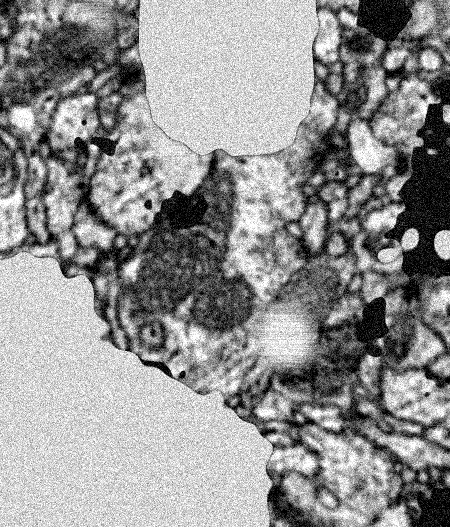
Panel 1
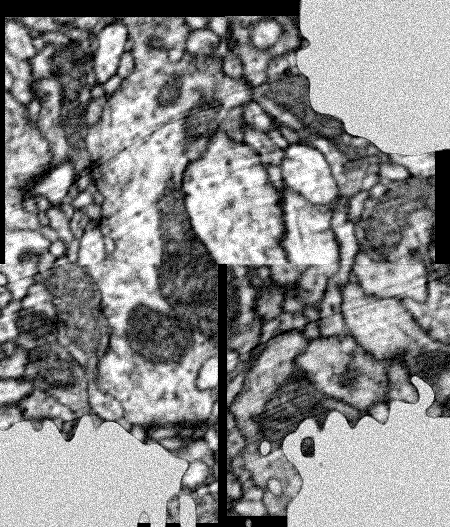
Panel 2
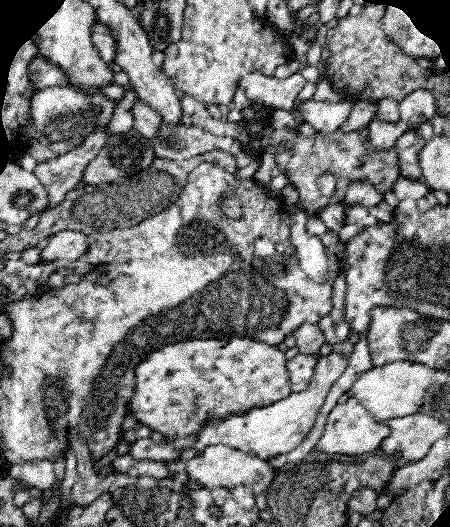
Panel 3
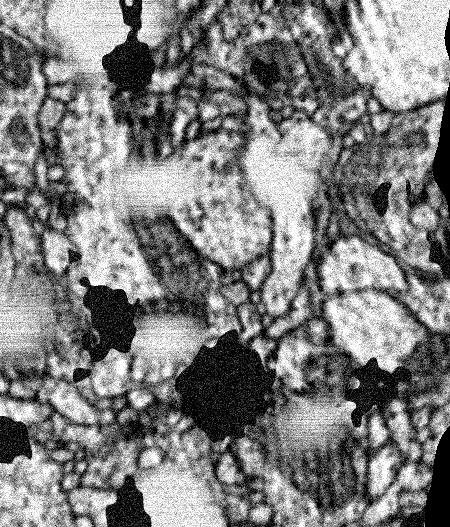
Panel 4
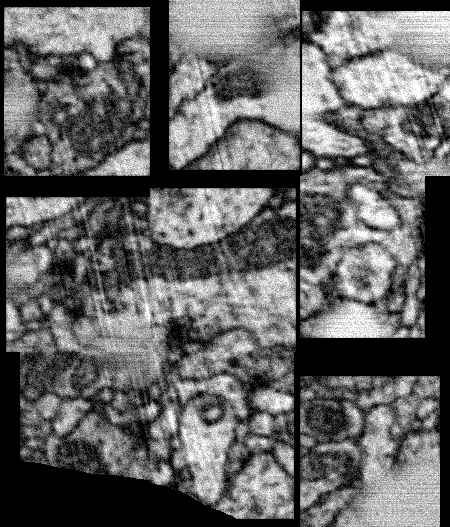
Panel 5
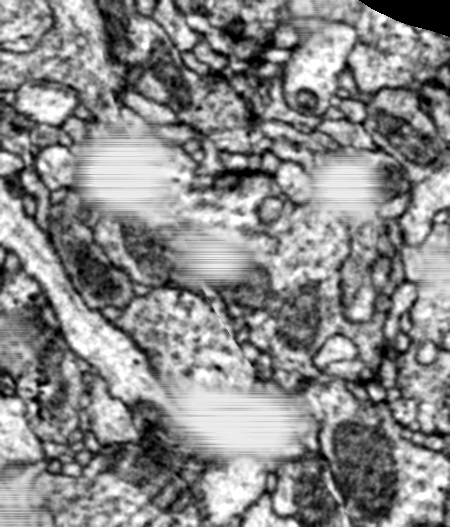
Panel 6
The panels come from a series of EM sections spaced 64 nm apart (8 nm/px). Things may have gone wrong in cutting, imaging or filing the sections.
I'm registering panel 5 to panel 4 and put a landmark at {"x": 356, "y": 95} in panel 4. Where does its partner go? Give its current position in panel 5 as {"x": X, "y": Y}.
{"x": 132, "y": 53}

